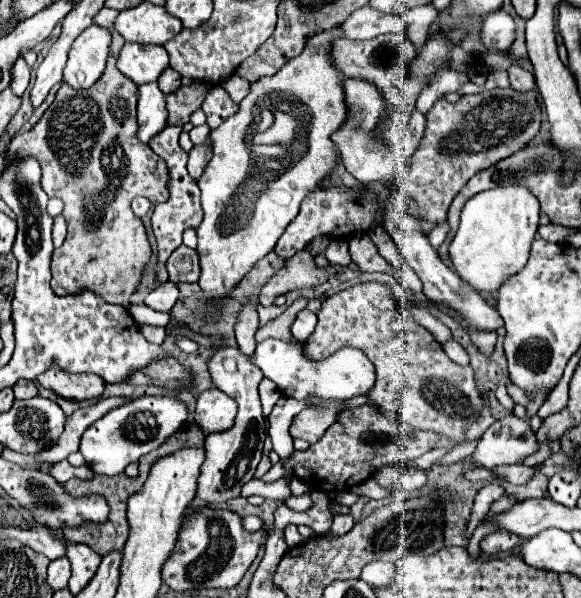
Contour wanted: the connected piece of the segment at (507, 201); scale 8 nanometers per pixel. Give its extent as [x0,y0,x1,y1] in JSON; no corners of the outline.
[449,186,539,294]

